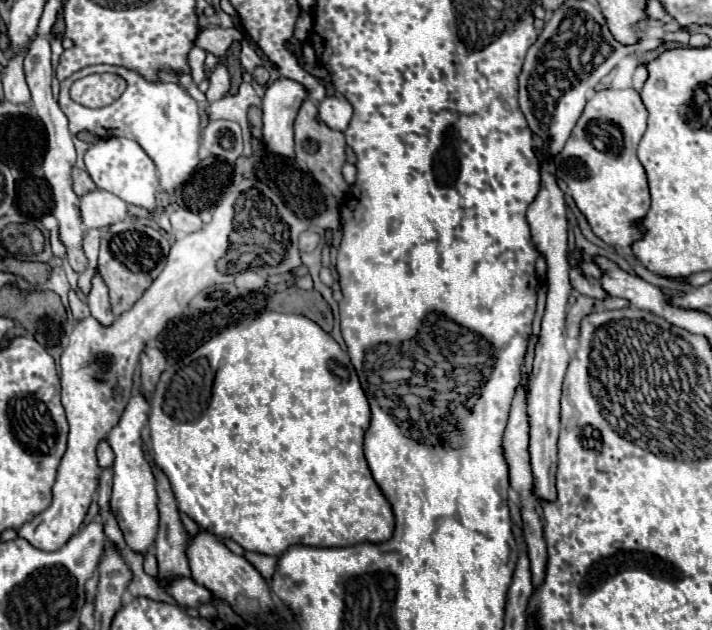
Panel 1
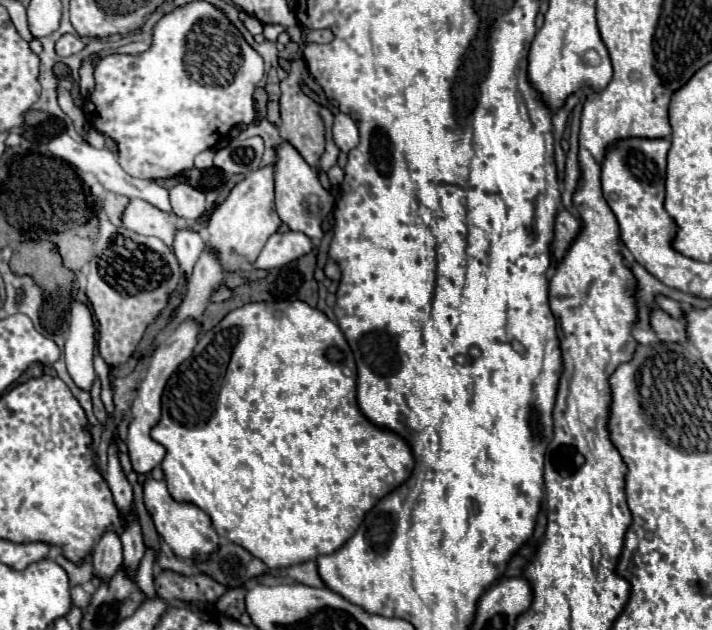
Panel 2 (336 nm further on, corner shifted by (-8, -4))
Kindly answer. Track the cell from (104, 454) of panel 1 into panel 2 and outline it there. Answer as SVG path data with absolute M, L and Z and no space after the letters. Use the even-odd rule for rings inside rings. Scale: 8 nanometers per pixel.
M109 531L99 539L99 543L95 547L93 575L99 577L101 581L107 581L119 571L121 561L123 561L123 547L119 541L119 535Z

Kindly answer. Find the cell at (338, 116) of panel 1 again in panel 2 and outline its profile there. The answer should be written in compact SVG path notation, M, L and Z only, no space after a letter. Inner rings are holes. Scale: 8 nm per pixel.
M337 113L337 115L335 115L333 141L335 141L335 145L337 145L343 153L349 153L349 151L359 143L357 123L355 123L349 115L345 115L345 113Z

